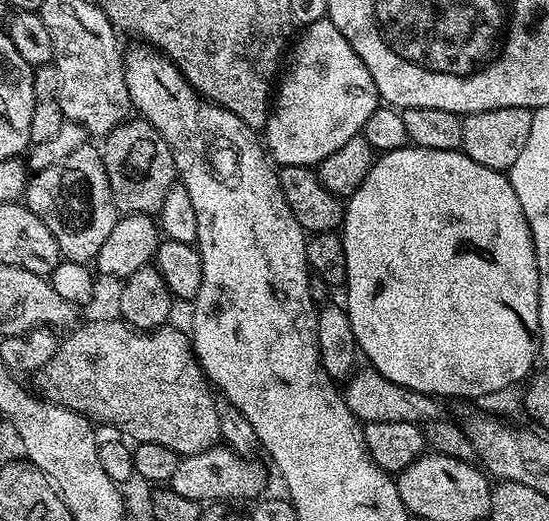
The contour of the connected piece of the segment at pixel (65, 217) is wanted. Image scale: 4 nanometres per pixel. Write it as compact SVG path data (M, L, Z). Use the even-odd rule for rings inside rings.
M89 143L67 155L63 163L33 173L28 178L23 201L47 223L51 235L55 235L55 243L59 243L62 258L67 261L92 262L119 216L100 152Z

